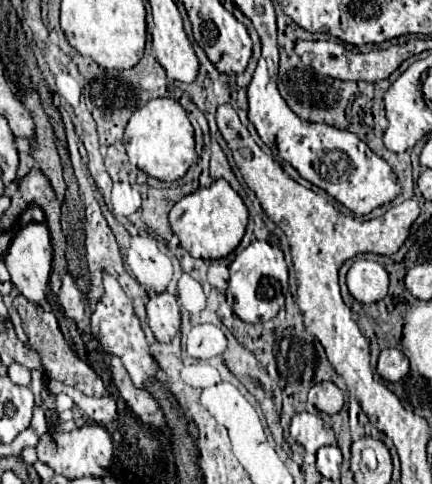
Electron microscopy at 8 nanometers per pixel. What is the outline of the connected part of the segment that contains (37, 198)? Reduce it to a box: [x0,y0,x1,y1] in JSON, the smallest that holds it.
[19,167,67,273]

